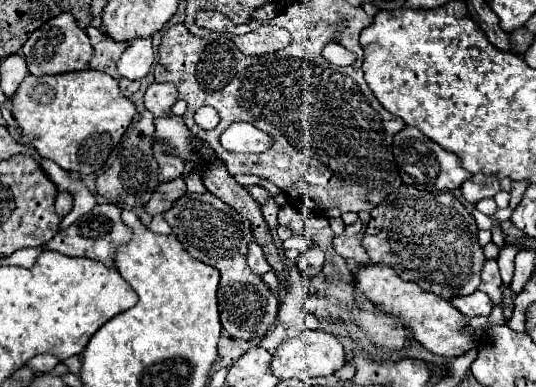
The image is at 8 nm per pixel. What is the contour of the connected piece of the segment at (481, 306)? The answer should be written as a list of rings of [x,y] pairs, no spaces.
[[[475,291],[465,297],[453,297],[451,305],[457,307],[465,317],[477,317],[477,315],[489,315],[491,313],[491,299],[483,291]]]

